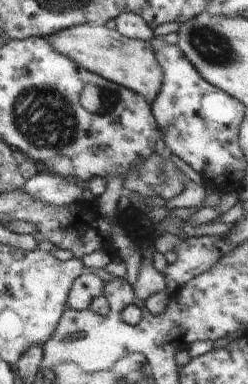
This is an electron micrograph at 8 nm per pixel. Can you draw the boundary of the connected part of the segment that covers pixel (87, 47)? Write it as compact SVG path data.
M91 23L85 25L75 25L69 29L61 29L57 33L51 33L49 37L39 37L47 41L57 53L65 55L69 61L75 61L81 69L95 73L115 85L121 85L141 97L151 105L161 89L163 81L163 71L155 59L155 53L151 49L149 41L135 41L129 39L117 31L111 31L107 27L97 27Z

